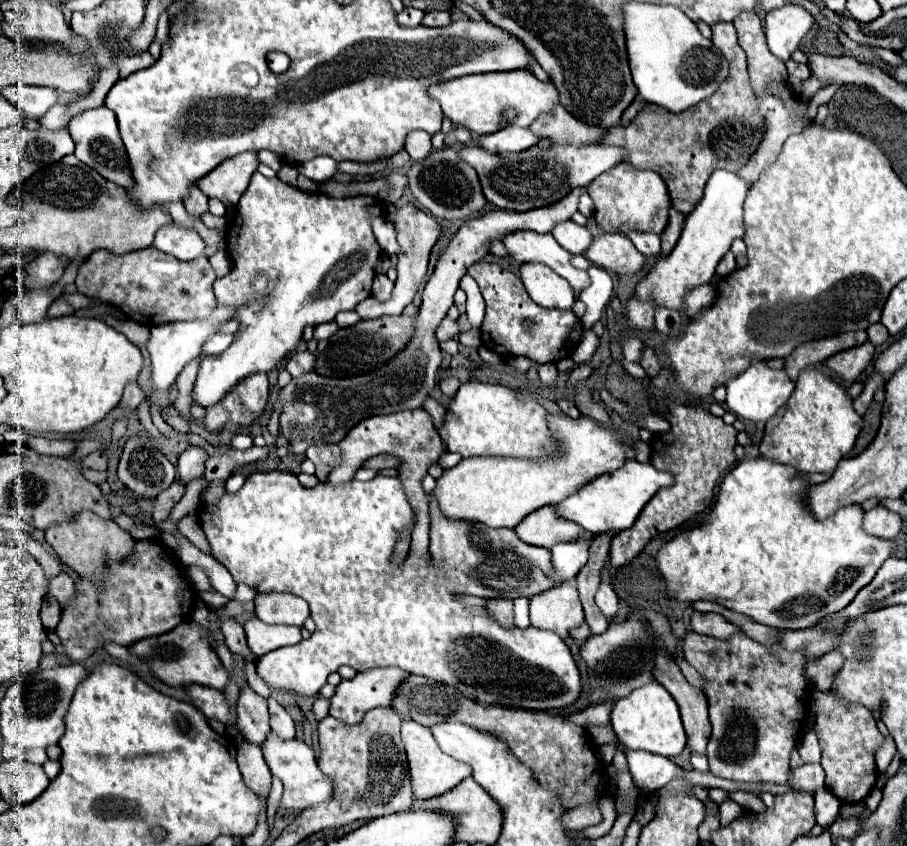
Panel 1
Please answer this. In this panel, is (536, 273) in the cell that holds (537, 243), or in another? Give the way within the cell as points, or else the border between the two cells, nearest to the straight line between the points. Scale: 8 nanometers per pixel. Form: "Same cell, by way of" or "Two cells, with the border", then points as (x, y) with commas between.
Two cells, with the border (521, 265), (532, 262), (545, 264), (556, 274), (565, 278), (577, 294)

